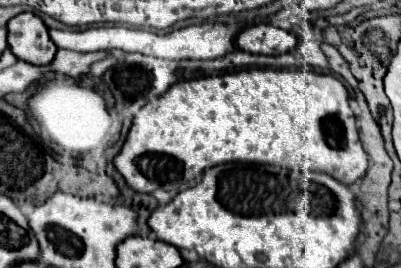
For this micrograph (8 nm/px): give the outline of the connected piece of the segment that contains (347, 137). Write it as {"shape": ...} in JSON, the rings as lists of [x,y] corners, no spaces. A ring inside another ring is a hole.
{"shape":[[[250,68],[250,70],[240,70],[240,72],[232,72],[232,74],[222,74],[222,76],[208,76],[208,78],[198,78],[198,80],[188,80],[188,82],[178,82],[174,84],[168,94],[162,94],[160,98],[150,100],[136,116],[132,122],[132,128],[128,132],[126,144],[122,148],[122,152],[114,158],[114,166],[118,168],[118,172],[126,178],[128,186],[134,188],[136,192],[154,192],[158,188],[162,190],[182,190],[184,184],[196,180],[206,168],[212,168],[220,162],[240,162],[245,164],[269,164],[278,166],[278,168],[286,168],[294,174],[299,174],[299,168],[302,172],[324,172],[324,174],[332,174],[332,178],[336,178],[342,184],[352,184],[358,178],[362,178],[366,174],[366,166],[368,166],[368,158],[366,152],[360,144],[358,138],[358,128],[356,128],[356,118],[350,110],[348,104],[350,96],[346,86],[334,78],[332,74],[316,74],[312,70],[306,68],[290,68],[290,70],[274,70],[274,68]]]}

